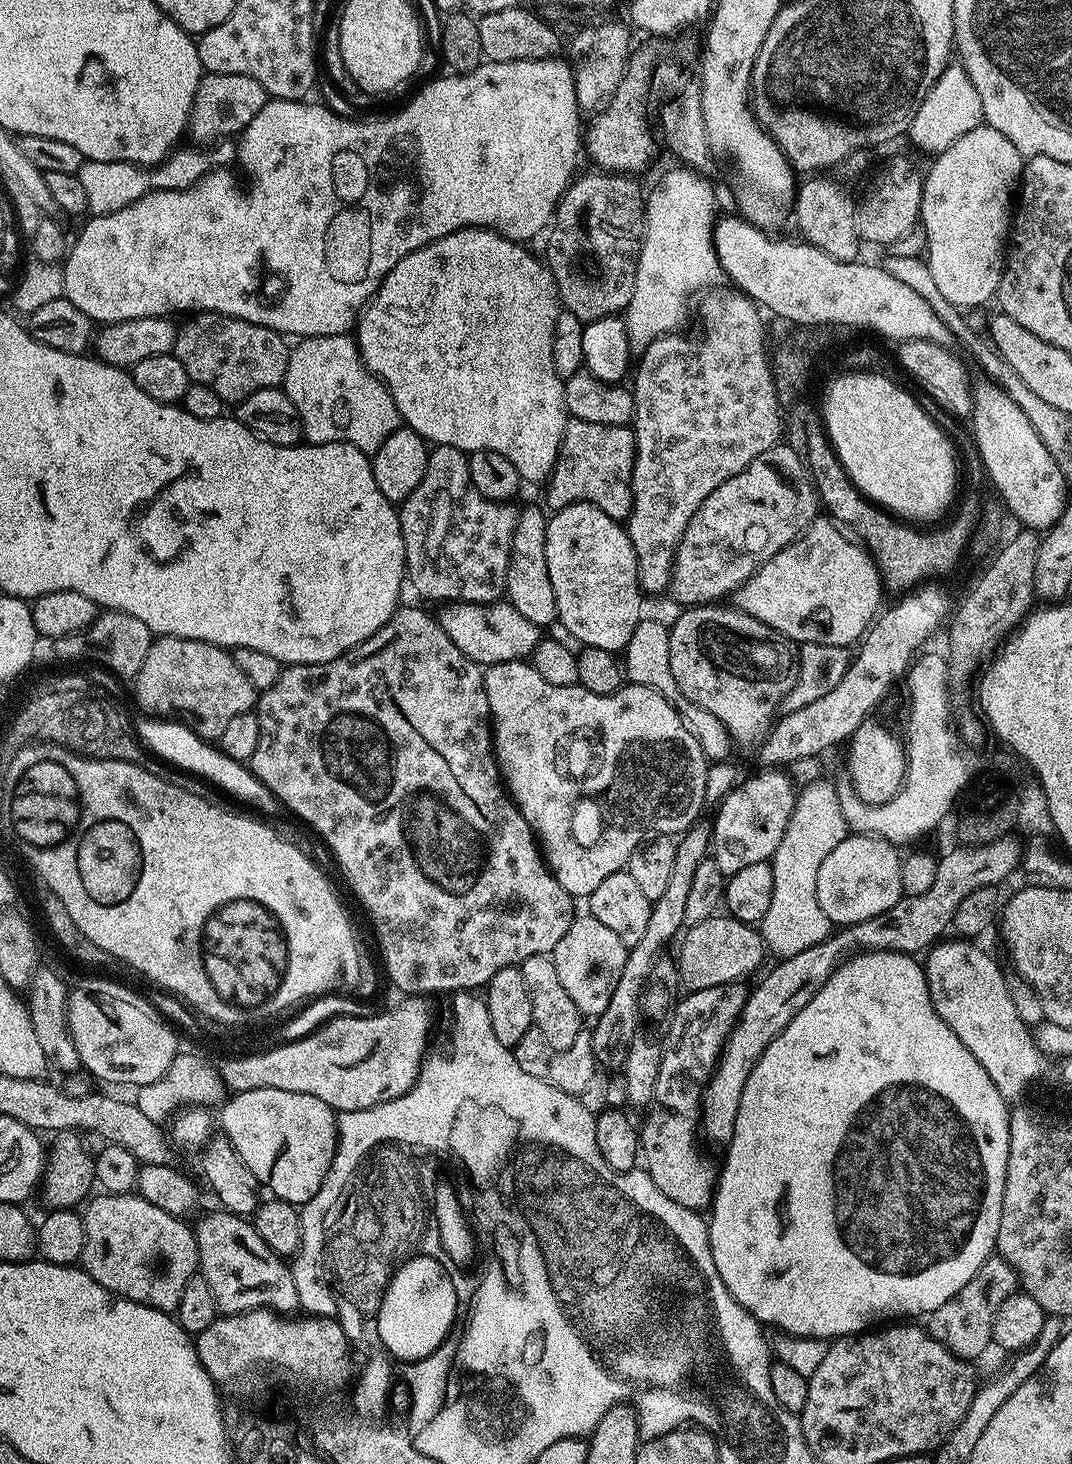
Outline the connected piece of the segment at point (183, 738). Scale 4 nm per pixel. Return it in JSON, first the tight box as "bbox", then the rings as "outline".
{"bbox":[136,716,283,816],"outline":[[[146,716],[142,719],[144,720],[140,721],[138,726],[136,725],[137,737],[148,750],[150,748],[158,757],[182,770],[210,780],[236,799],[246,804],[258,806],[264,814],[272,816],[283,811],[283,804],[277,796],[253,775],[247,765],[241,761],[230,759],[219,747],[200,736],[193,727],[190,729],[170,718]]]}

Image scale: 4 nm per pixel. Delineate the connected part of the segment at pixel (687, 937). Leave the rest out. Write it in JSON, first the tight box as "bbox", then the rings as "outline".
{"bbox":[680,914,766,990],"outline":[[[717,914],[706,922],[691,925],[683,933],[683,938],[680,944],[680,980],[688,990],[727,984],[739,977],[736,976],[739,972],[754,971],[766,957],[764,939],[759,931],[727,914]]]}

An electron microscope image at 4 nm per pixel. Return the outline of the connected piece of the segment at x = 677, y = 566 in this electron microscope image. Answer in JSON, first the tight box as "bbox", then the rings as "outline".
{"bbox":[670,455,796,606],"outline":[[[767,455],[754,458],[754,462],[747,464],[741,472],[722,482],[713,492],[707,493],[701,499],[704,501],[687,517],[680,543],[676,545],[672,556],[670,581],[670,593],[680,606],[698,606],[703,602],[712,602],[715,601],[712,600],[715,596],[722,595],[727,588],[735,589],[753,567],[751,556],[758,555],[771,540],[785,539],[783,536],[787,534],[788,527],[796,520],[796,492],[780,473],[779,462],[768,459],[772,458]]]}

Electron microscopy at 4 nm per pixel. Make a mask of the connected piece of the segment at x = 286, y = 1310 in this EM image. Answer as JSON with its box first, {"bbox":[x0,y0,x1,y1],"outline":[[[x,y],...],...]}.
{"bbox":[194,1214,300,1314],"outline":[[[231,1214],[204,1216],[194,1224],[196,1245],[200,1251],[199,1275],[206,1278],[214,1290],[217,1309],[224,1314],[271,1309],[279,1314],[291,1314],[300,1308],[291,1267],[274,1255],[262,1242],[255,1227],[245,1217]]]}

